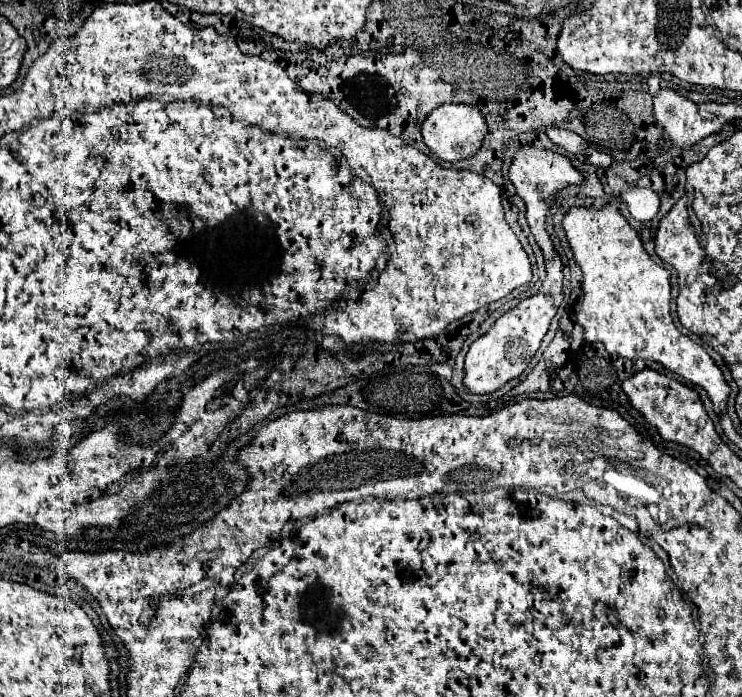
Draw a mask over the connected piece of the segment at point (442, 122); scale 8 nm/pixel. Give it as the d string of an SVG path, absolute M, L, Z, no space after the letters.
M445 103L445 105L437 107L435 111L431 111L431 115L423 121L421 133L423 133L425 145L439 159L443 159L443 161L461 161L461 159L473 157L481 149L483 139L487 137L489 129L487 129L485 119L483 119L481 111L477 107L473 107L473 105Z

